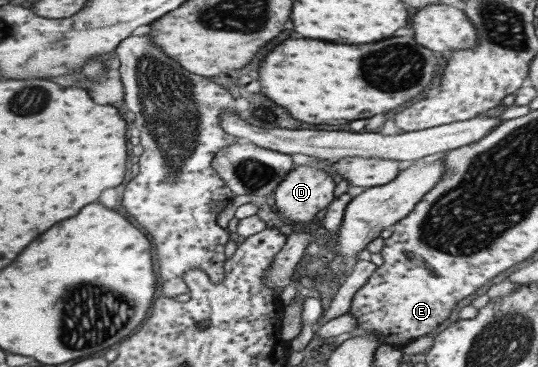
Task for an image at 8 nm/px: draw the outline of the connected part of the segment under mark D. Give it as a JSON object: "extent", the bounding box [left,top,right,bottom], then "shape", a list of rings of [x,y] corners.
{"extent":[273,165,336,228],"shape":[[[296,165],[286,173],[286,176],[274,188],[273,210],[279,212],[281,218],[286,222],[294,224],[297,228],[304,227],[313,218],[318,210],[332,202],[336,178],[331,178],[326,171],[306,165]]]}

